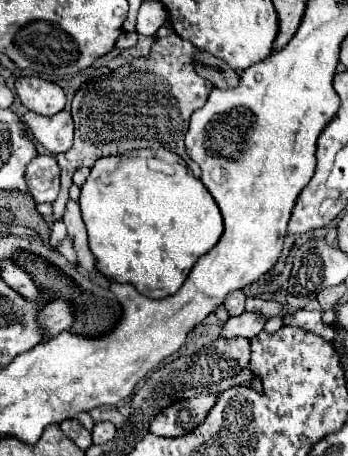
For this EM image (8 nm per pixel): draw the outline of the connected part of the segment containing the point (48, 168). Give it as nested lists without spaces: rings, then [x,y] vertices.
[[[37,155],[27,167],[29,193],[37,203],[53,203],[59,195],[59,165],[51,155]]]

